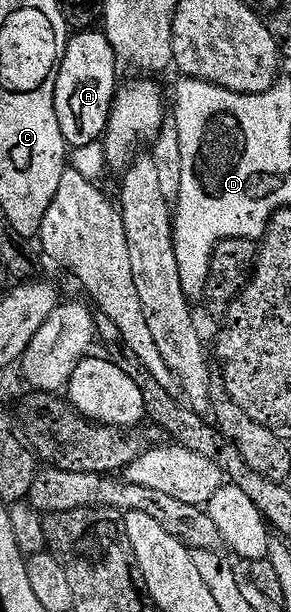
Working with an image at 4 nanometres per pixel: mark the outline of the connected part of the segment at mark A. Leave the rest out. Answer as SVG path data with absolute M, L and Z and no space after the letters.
M82 29L65 43L61 65L57 68L55 112L59 116L59 128L70 147L86 146L104 135L119 85L117 66L119 67L117 53L100 29Z

